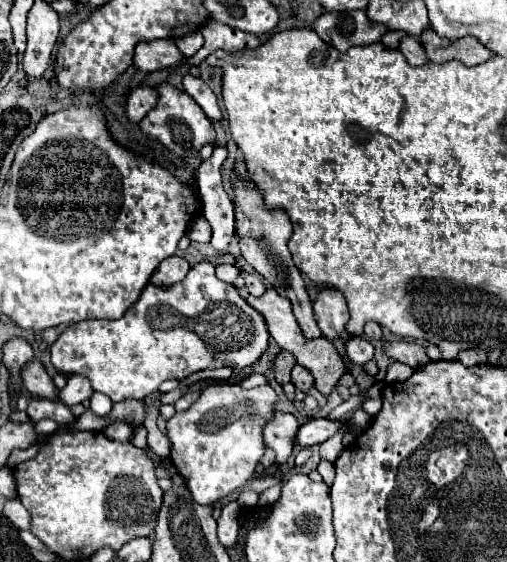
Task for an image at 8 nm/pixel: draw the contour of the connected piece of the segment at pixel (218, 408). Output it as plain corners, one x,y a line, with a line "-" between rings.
210,385
190,409
176,411
168,419
166,429
172,441
170,459
196,503
212,505
254,475
254,467
266,447
262,427
274,413
274,401
276,393
270,385
250,391
236,385

